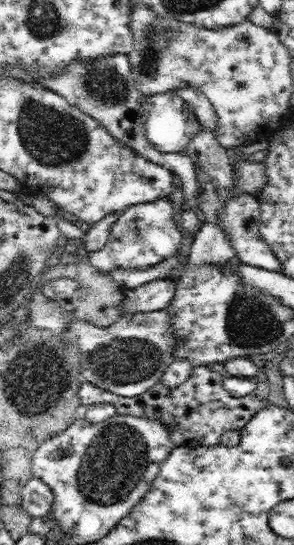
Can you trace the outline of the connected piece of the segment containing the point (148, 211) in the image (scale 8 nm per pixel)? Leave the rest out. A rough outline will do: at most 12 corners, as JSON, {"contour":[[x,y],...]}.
{"contour":[[170,198],[131,205],[86,257],[104,274],[178,255]]}

